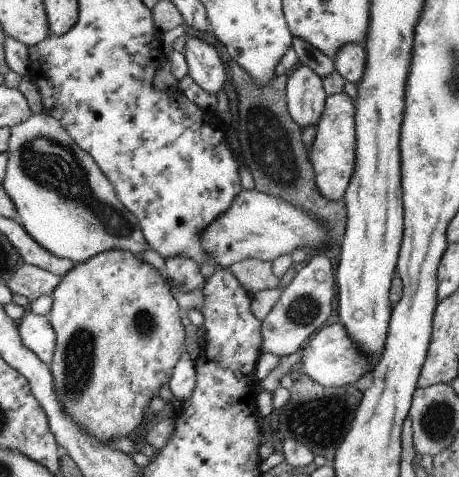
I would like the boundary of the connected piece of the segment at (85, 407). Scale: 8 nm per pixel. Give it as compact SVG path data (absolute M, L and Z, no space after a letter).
M112 249L100 253L84 263L75 265L64 277L61 277L60 283L50 296L53 304L48 320L55 331L57 344L49 370L54 378L55 392L63 403L64 410L101 443L108 443L107 440L112 436L126 437L128 432L132 432L136 426L140 426L140 422L144 418L142 410L148 406L150 398L160 392L162 382L166 384L170 380L172 368L178 362L178 358L182 356L182 352L184 352L184 326L180 324L181 307L179 302L176 301L175 294L168 292L168 282L154 266L128 250Z

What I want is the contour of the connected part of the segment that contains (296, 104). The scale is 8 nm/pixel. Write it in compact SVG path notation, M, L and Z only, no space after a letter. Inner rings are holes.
M300 64L289 76L286 86L287 112L290 119L303 130L311 126L317 126L323 115L327 95L323 90L322 79L320 79L309 67Z

